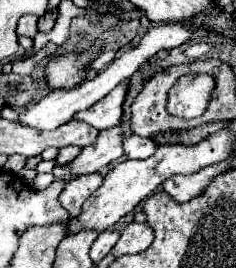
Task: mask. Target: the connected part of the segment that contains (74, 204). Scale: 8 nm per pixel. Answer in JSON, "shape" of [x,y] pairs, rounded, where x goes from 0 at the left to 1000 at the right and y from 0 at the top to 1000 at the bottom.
{"shape":[[[360,649],[284,687],[284,709],[267,709],[250,731],[250,754],[292,791],[292,813],[343,799],[352,754],[428,694],[428,679],[436,679],[428,649]]]}

